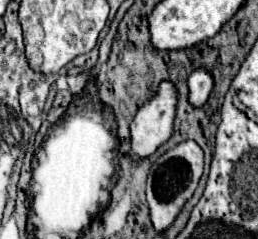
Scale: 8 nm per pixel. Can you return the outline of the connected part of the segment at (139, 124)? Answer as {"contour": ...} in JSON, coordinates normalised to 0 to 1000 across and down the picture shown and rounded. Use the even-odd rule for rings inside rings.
{"contour":[[[640,335],[593,410],[539,452],[508,519],[508,636],[523,653],[570,661],[655,586],[686,469],[686,402],[686,360]]]}

